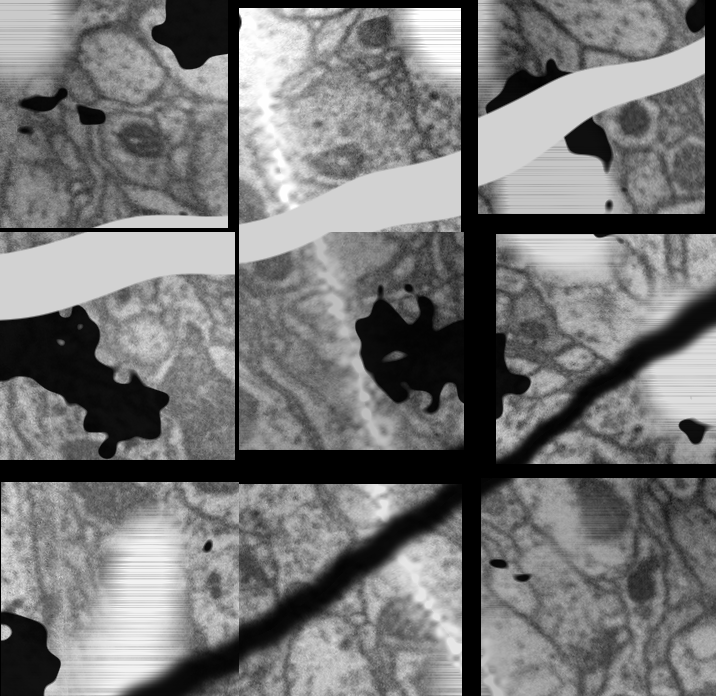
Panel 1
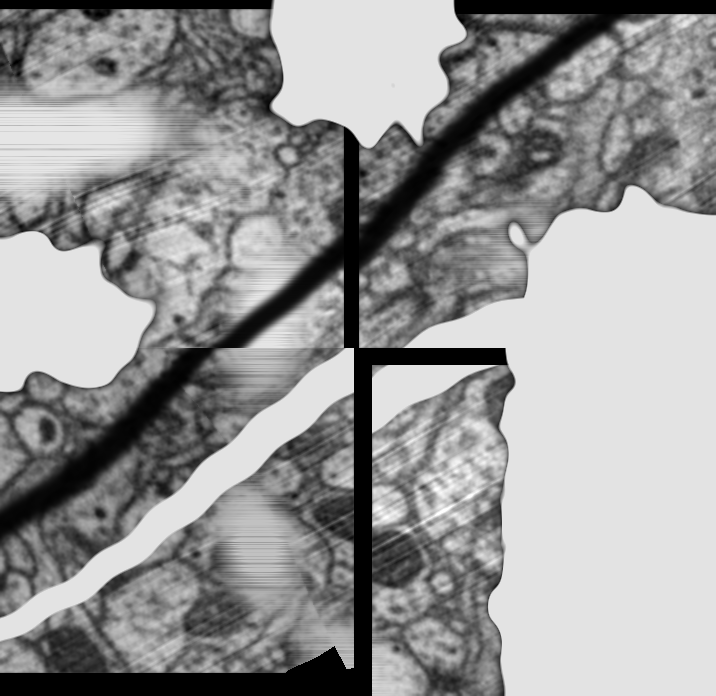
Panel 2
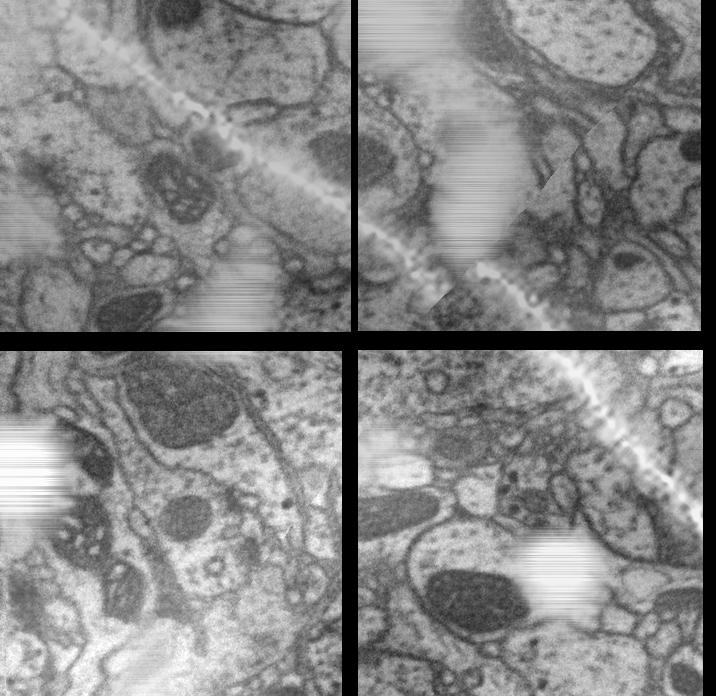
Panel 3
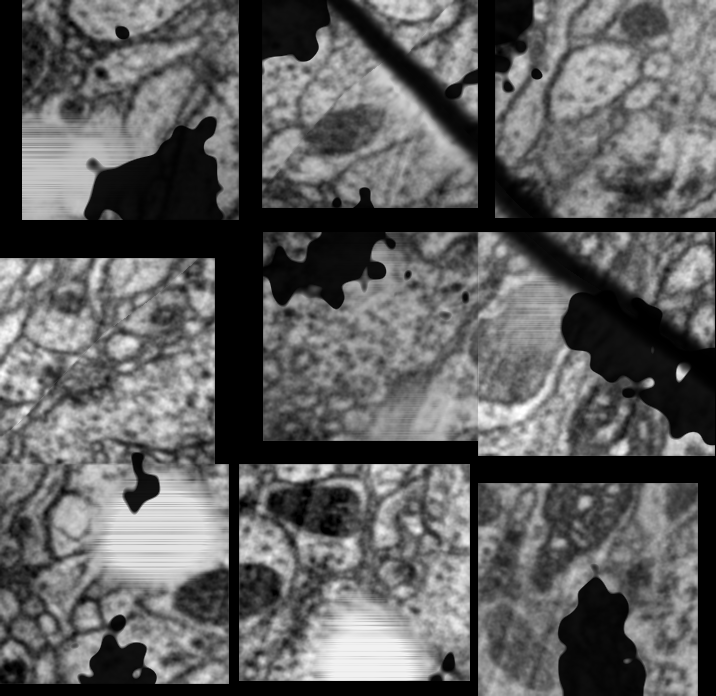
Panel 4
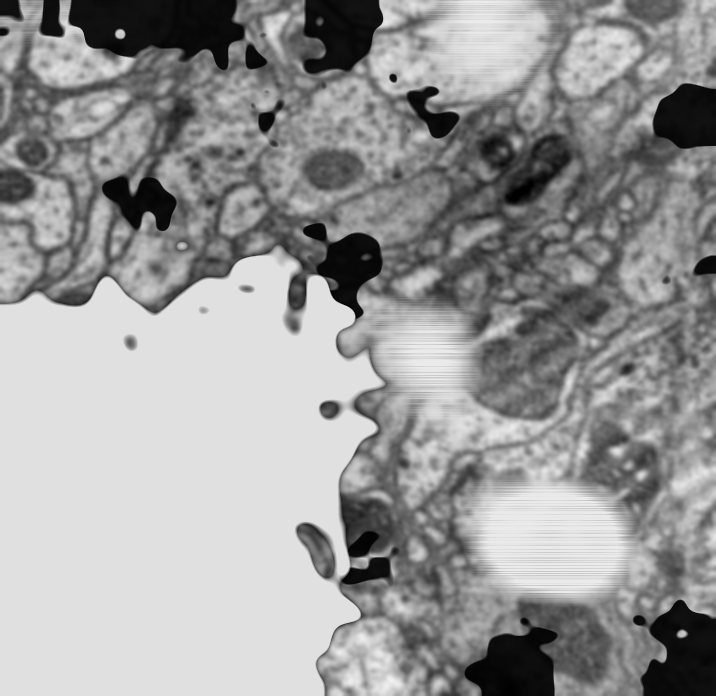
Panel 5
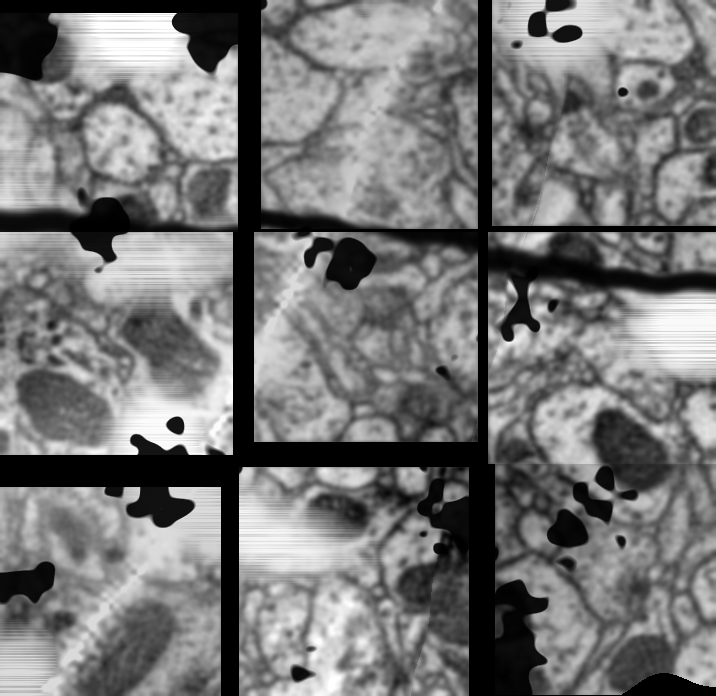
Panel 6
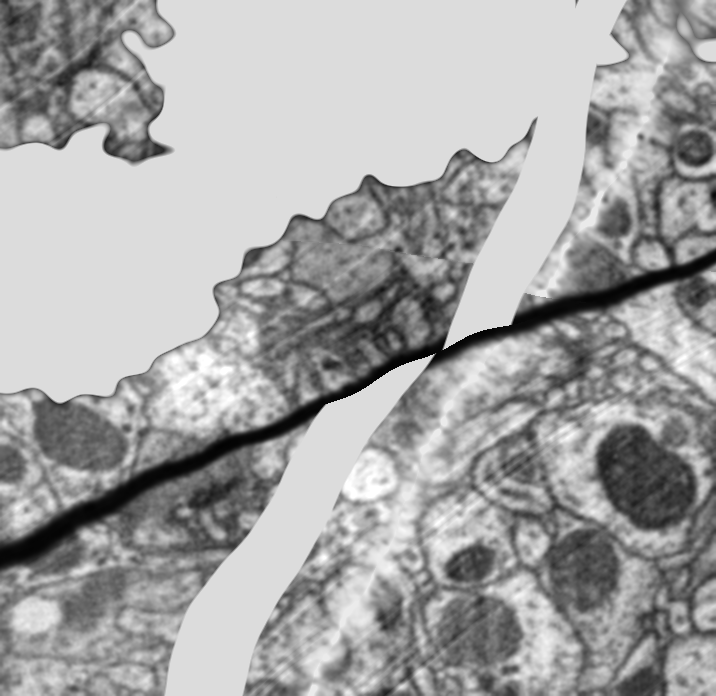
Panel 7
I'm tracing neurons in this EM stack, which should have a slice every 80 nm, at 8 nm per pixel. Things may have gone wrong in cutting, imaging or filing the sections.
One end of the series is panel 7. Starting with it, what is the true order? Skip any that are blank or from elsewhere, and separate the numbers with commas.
7, 6, 1, 2, 5, 4, 3

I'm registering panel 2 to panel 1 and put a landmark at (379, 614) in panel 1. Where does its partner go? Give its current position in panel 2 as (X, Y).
(314, 583)

